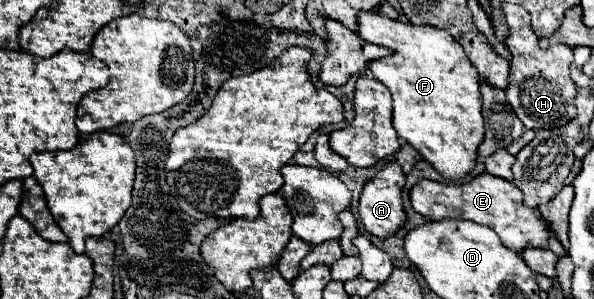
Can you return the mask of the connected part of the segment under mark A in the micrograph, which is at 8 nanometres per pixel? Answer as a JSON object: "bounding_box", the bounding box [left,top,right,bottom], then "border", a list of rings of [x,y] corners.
{"bounding_box":[359,162,407,238],"border":[[[395,162],[387,164],[381,172],[375,174],[373,180],[365,184],[361,192],[361,202],[359,202],[359,216],[369,234],[377,238],[389,238],[407,222],[407,214],[403,210],[403,200],[401,200],[403,186],[405,186],[405,174],[401,166]]]}

